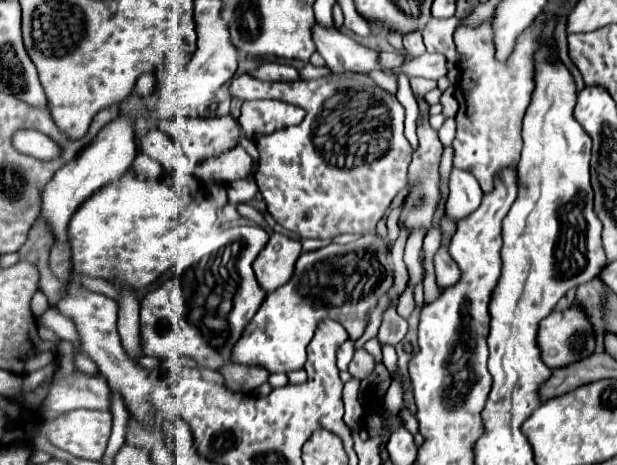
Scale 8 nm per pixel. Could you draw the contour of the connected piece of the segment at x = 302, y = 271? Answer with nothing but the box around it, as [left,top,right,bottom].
[233,233,393,373]

